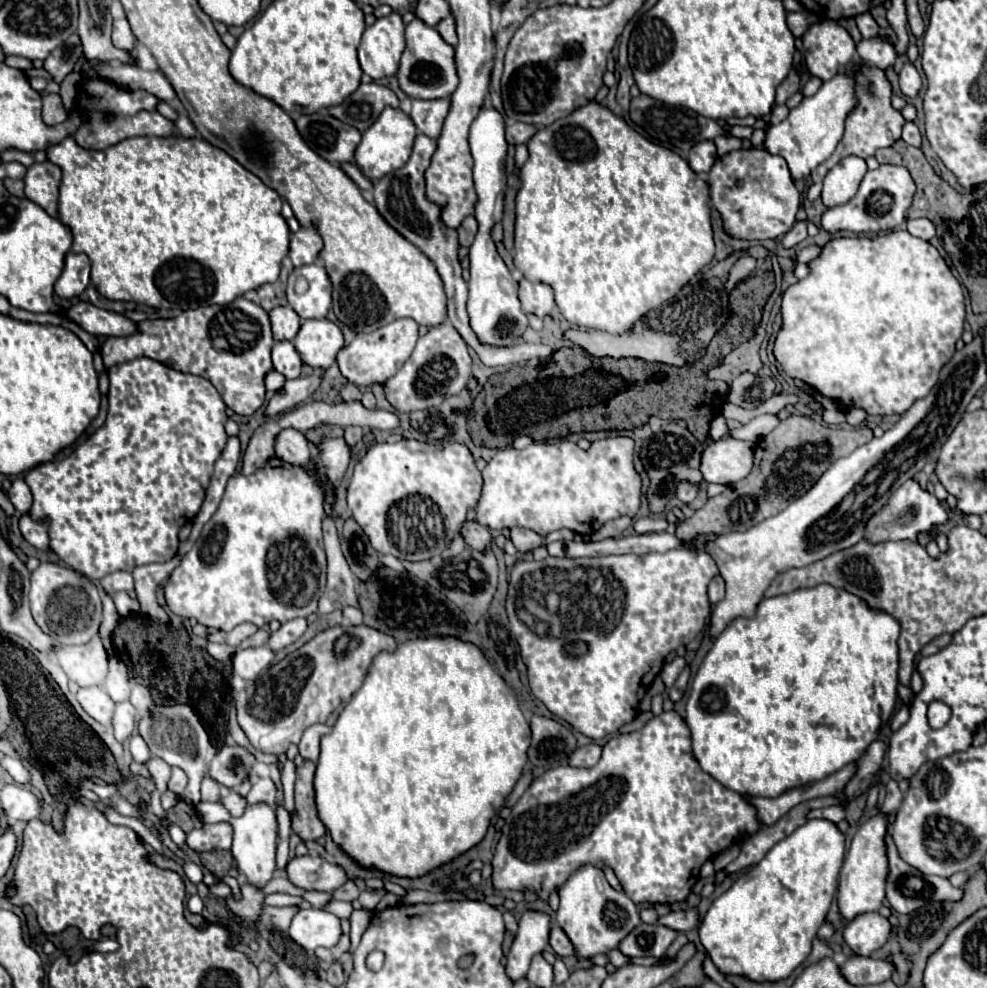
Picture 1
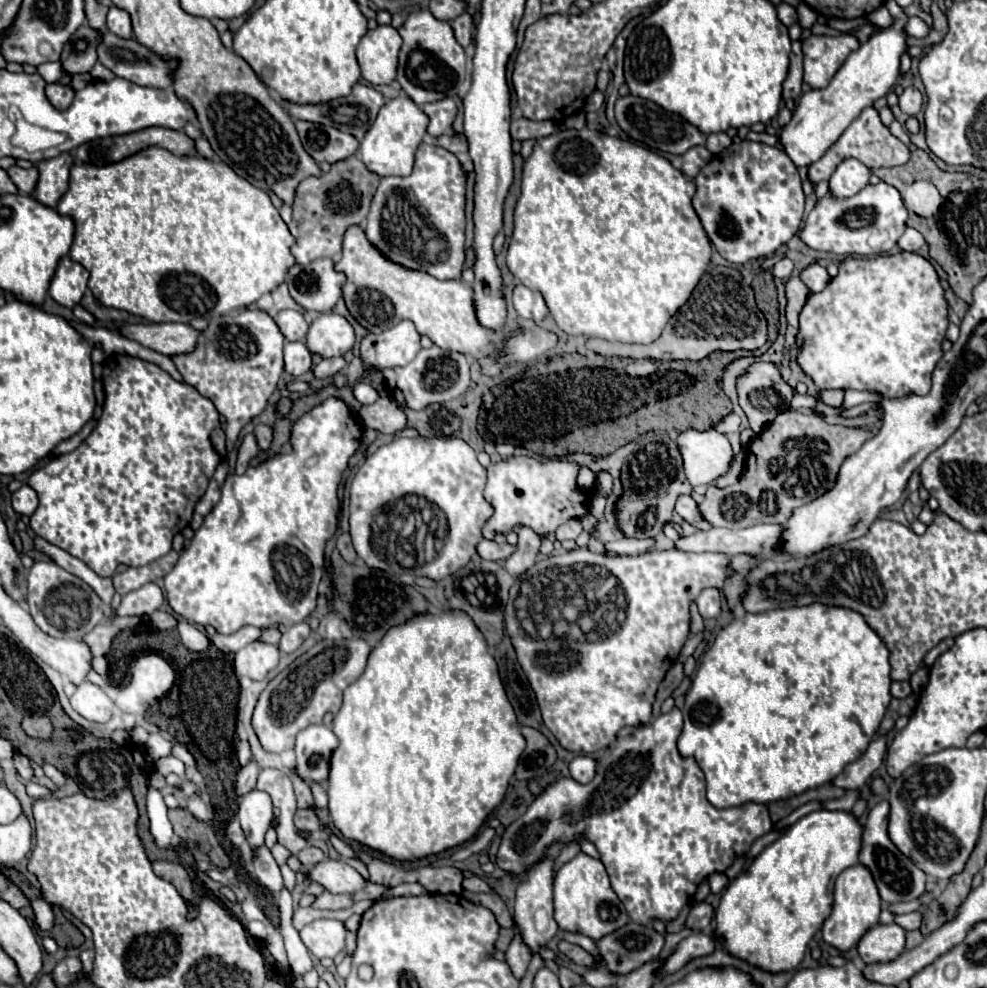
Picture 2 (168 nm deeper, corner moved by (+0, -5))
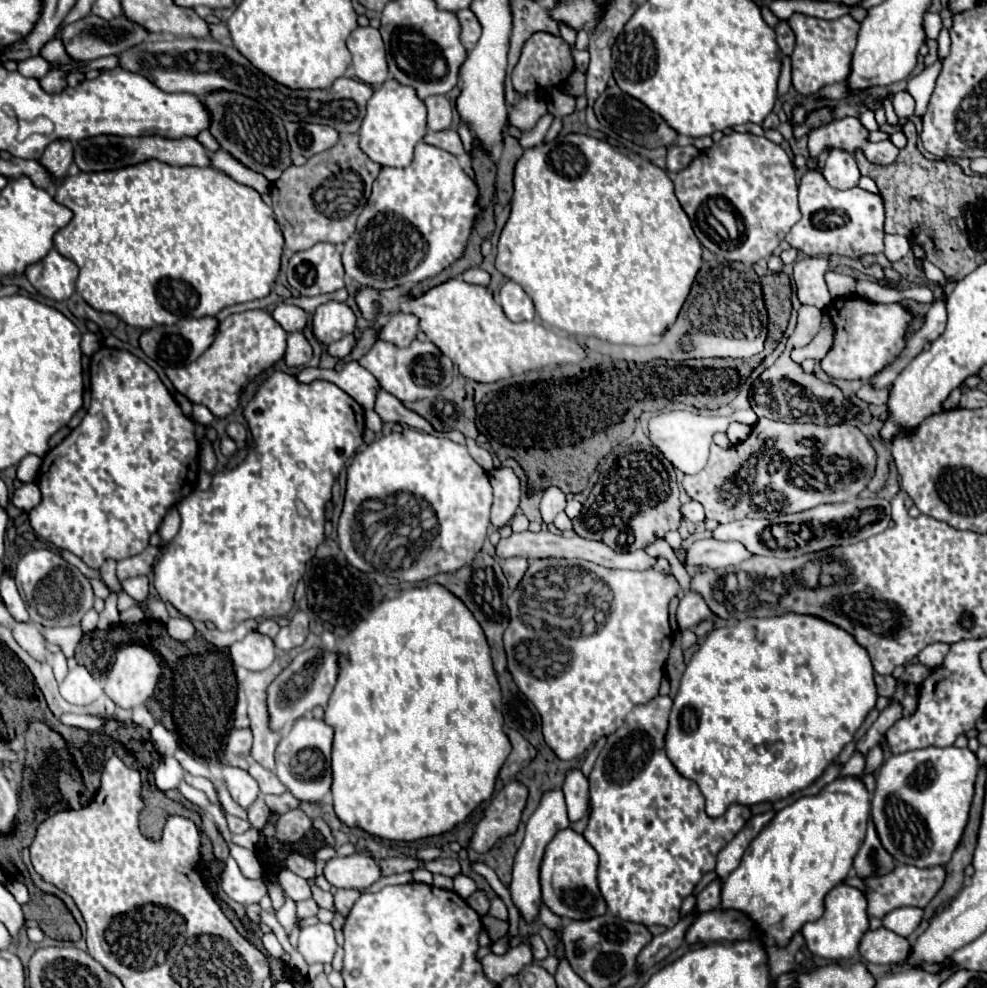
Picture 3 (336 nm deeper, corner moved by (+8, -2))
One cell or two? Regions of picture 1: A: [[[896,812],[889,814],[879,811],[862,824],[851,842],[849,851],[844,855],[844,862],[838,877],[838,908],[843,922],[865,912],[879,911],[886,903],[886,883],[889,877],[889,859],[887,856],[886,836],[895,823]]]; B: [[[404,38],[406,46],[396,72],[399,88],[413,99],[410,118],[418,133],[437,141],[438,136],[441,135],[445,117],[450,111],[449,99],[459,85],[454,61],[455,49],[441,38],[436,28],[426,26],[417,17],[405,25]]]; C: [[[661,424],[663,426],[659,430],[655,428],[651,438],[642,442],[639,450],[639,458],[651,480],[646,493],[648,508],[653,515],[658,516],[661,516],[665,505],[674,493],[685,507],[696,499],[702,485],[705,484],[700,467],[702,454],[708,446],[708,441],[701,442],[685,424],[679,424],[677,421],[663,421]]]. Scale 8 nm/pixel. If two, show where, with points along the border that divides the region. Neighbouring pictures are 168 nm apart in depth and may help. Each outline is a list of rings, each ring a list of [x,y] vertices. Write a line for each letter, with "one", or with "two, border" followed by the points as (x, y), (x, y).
A: one
B: two, border (413, 99), (446, 98), (448, 100)
C: two, border (702, 484), (683, 480), (675, 488), (675, 492)

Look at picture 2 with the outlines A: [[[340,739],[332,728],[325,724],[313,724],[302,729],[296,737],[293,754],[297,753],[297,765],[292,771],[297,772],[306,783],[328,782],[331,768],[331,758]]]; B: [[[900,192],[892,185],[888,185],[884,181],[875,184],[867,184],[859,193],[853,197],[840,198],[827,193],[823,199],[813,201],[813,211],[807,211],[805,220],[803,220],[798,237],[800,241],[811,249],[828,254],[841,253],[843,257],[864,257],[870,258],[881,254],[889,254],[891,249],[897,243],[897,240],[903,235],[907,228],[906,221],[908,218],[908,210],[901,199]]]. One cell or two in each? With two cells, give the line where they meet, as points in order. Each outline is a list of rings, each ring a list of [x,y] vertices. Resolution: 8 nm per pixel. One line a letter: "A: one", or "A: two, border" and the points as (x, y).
A: one
B: one

